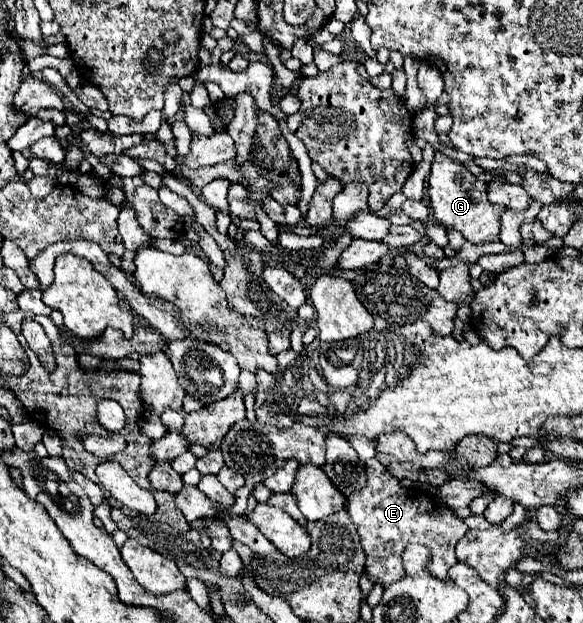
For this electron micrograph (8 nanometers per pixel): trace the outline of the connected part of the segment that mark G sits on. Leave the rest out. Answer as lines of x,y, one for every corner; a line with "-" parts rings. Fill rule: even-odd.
441,151
435,153
431,173
429,173
429,187
427,187
429,207
439,223
457,229
467,241
475,245
499,241
501,215
507,211
505,207
493,205
487,199
487,189
489,189
489,183
479,181
463,163
449,159

